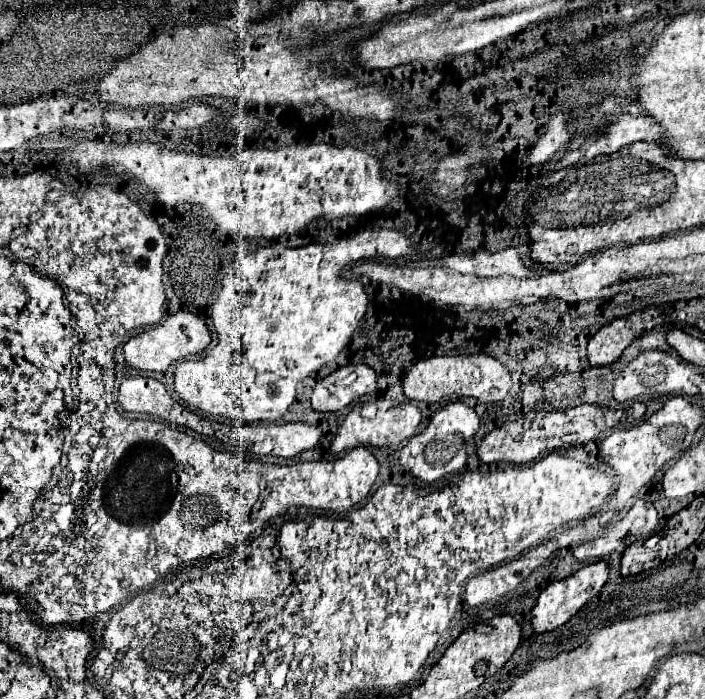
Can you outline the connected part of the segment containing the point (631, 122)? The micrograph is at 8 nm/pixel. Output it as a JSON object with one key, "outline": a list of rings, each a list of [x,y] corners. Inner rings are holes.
{"outline":[[[621,115],[611,125],[609,133],[609,151],[619,151],[623,147],[631,147],[637,141],[655,141],[661,139],[661,127],[653,125],[645,115]]]}

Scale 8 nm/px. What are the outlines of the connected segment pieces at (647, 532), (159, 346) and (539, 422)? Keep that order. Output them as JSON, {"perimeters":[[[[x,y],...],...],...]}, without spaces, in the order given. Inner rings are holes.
{"perimeters":[[[[638,500],[626,516],[618,521],[611,531],[608,531],[601,537],[589,541],[589,543],[583,543],[579,547],[573,549],[573,555],[579,559],[579,561],[590,561],[590,560],[605,560],[609,561],[611,565],[611,571],[607,583],[602,591],[612,591],[617,585],[623,583],[625,578],[620,574],[620,565],[623,551],[635,541],[645,541],[655,534],[659,524],[659,517],[656,509],[653,505],[646,500]]],[[[177,311],[177,313],[169,315],[157,327],[131,337],[125,343],[123,351],[125,351],[125,359],[131,367],[145,369],[145,371],[165,371],[173,361],[179,361],[187,355],[201,353],[209,343],[211,343],[211,333],[209,333],[205,321],[187,311]]],[[[529,413],[525,419],[503,425],[493,429],[477,447],[477,455],[483,463],[527,463],[537,455],[557,449],[559,435],[557,435],[557,413]]]]}

